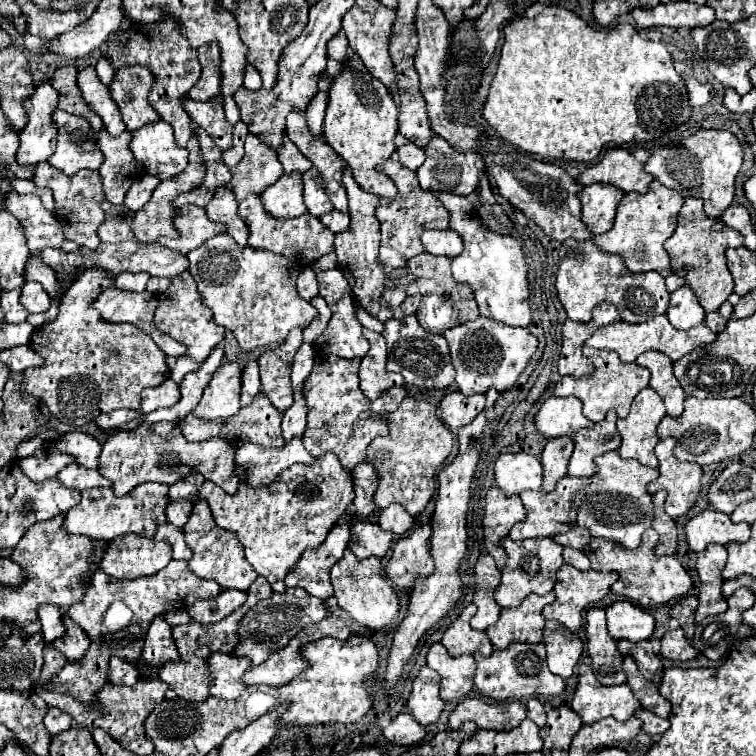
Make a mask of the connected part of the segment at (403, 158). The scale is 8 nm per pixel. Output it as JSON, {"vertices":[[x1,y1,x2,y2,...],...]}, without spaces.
{"vertices":[[407,140,405,146,397,148,397,156,399,156,399,162,411,170,417,170,425,162,425,150,415,146,411,140]]}

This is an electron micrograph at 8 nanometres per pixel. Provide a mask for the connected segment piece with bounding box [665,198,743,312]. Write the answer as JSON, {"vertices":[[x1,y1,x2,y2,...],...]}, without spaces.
{"vertices":[[685,198,685,204,677,218,677,230,665,242,665,250,671,256,671,268,677,276,687,280,701,300,705,312,715,312,721,308,723,302,733,294,733,278,725,262,725,250,743,246,743,236,737,230,731,230,721,220,713,220,703,210,701,198]]}

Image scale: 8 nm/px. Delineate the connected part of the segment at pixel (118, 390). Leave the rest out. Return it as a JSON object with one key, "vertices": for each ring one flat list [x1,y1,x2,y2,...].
{"vertices":[[83,270,63,296,57,318,37,328,29,342,31,348,45,358,45,364,25,370,23,392,41,398,49,412,71,428,83,428,99,414,117,408,139,412,141,390,159,386,169,376,165,354,151,336,129,324,109,324,91,306,95,298,113,284,115,278,109,270]]}

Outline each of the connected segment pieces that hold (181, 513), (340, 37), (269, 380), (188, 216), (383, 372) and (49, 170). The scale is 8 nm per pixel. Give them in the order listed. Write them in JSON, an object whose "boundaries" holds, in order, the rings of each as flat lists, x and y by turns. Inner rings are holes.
{"boundaries":[[[179,500,179,502,169,502,169,508,167,508,167,520,181,528,187,524,189,516,191,516,191,510,193,510,193,504,189,504,187,500]],[[339,30,329,42,327,42,327,58,345,64,351,56,349,56,349,42,343,30]],[[293,328,283,344,267,348,259,358,261,390,271,400,271,404,281,412,285,412,293,404,293,390,289,376,293,356,301,344,303,344,301,328]],[[191,204,187,208,179,210,179,214,175,216,175,228,179,232,179,238,173,238,173,240,161,238,159,242,163,246,169,246,169,248,181,252,181,254,191,252,191,250,199,248,205,240,225,232,223,224,211,222,203,208,191,206]],[[365,330,365,338,369,340,371,348,363,356,361,366,359,366,359,380,361,380,361,390,369,400,379,398,383,392,387,392,393,386,403,386,405,380,401,376,389,374,385,368,387,362,387,348,385,348,385,338,381,334]],[[41,162,35,168,33,182,37,186,49,186,53,190,55,216,63,226,65,238,95,250,101,244,101,240,97,236,97,228,105,220,103,210,101,210,101,202,105,200,105,192,103,192,103,184,101,184,99,174,93,170,79,170,75,174,63,174,57,168,53,168,49,162]]]}

